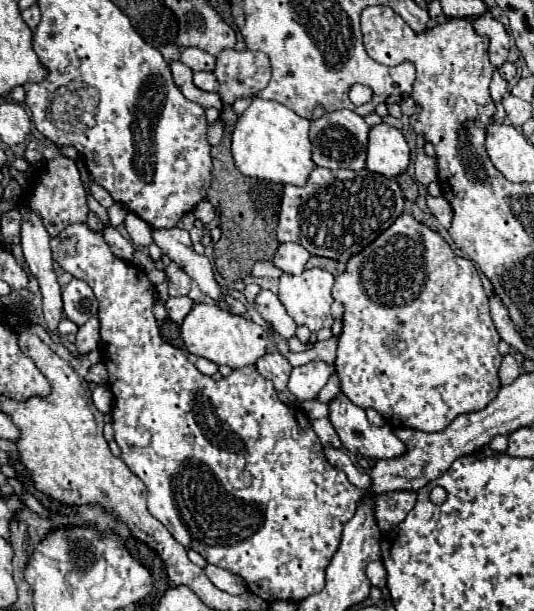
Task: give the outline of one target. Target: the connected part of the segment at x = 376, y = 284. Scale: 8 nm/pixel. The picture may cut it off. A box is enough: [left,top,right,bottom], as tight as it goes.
[332,214,502,432]

